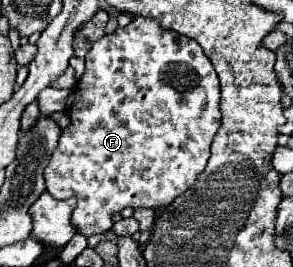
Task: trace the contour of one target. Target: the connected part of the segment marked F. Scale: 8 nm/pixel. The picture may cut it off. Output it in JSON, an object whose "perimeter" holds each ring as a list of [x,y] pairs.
{"perimeter":[[[134,16],[126,28],[118,28],[114,34],[108,34],[102,40],[94,42],[84,60],[86,60],[86,70],[74,88],[74,102],[68,110],[70,126],[62,130],[58,146],[44,170],[44,178],[46,178],[46,188],[54,198],[58,200],[64,200],[70,196],[78,198],[78,206],[72,212],[72,224],[78,228],[80,234],[92,236],[92,234],[108,232],[114,224],[112,216],[128,206],[130,208],[144,206],[152,210],[168,208],[180,194],[184,194],[190,186],[194,186],[196,178],[200,176],[200,172],[204,170],[210,158],[210,144],[216,136],[216,130],[220,128],[220,80],[212,62],[208,60],[204,50],[200,50],[198,42],[192,42],[190,38],[184,38],[174,30],[164,30],[158,22],[152,22],[152,18],[140,18],[140,16]]]}

